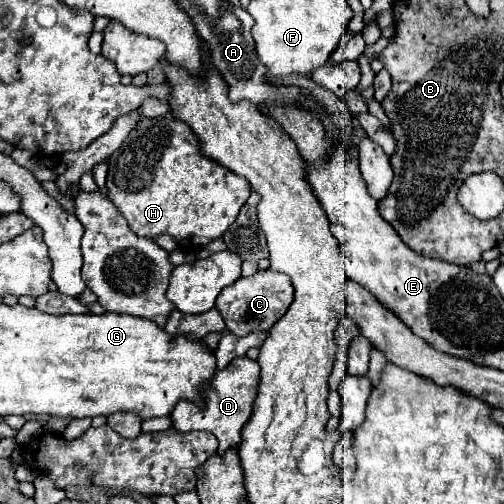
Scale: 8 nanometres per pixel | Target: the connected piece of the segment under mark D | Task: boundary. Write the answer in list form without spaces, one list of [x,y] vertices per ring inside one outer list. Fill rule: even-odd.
[[[242,356],[234,358],[226,368],[218,370],[212,382],[206,386],[206,408],[198,408],[188,400],[180,402],[172,412],[172,428],[176,432],[190,432],[190,430],[206,430],[218,438],[218,454],[224,454],[228,448],[236,448],[242,440],[242,428],[252,416],[252,404],[258,394],[258,380],[260,380],[260,366]]]

